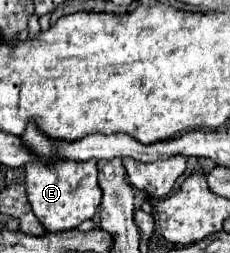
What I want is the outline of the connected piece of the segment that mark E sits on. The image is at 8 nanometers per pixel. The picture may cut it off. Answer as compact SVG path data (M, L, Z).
M68 161L56 163L56 167L44 167L44 163L28 163L24 183L34 215L50 233L68 231L78 227L82 221L92 219L102 201L96 161Z

